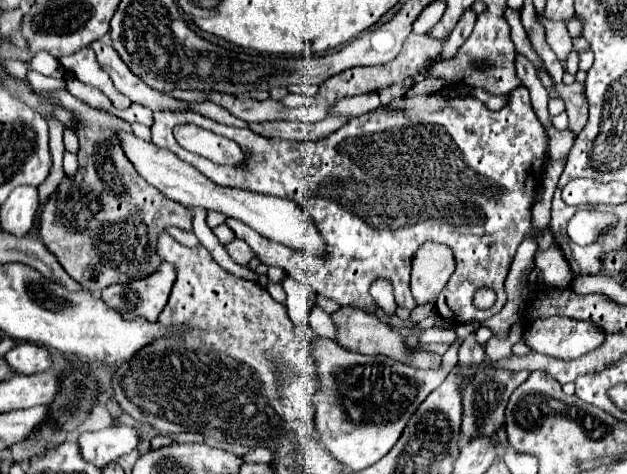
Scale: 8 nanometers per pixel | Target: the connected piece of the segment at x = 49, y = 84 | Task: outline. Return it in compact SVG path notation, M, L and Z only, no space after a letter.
M30 70L27 74L34 90L54 90L66 89L66 82L64 79L55 79L52 77L44 76L36 71Z

